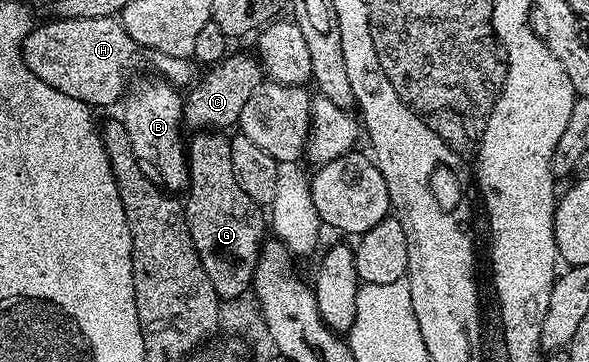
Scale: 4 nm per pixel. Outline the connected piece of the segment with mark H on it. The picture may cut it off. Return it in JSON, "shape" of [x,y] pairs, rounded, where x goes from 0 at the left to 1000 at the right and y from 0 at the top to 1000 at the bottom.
{"shape":[[[134,47],[131,52],[88,50],[87,64],[58,72],[39,116],[39,174],[76,235],[90,235],[110,268],[131,268],[131,279],[156,301],[188,296],[211,271],[217,249],[216,215],[236,174],[239,133],[212,91],[200,50]]]}

